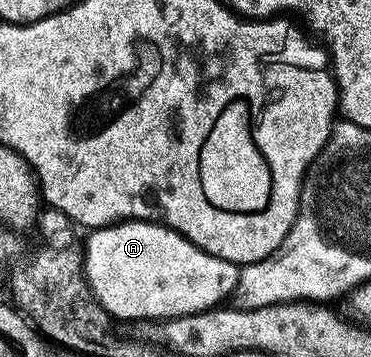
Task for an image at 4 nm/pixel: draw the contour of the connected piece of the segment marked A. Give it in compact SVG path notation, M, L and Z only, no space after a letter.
M124 220L116 222L114 226L101 226L90 231L85 245L85 273L87 282L91 285L91 291L95 293L95 298L111 313L112 319L119 318L155 318L154 320L166 320L168 318L180 318L186 314L202 314L204 310L209 310L220 305L222 298L227 298L236 293L239 285L240 267L234 262L226 262L201 248L197 248L188 238L181 237L176 230L170 230L168 226L158 222L145 222L142 220Z

